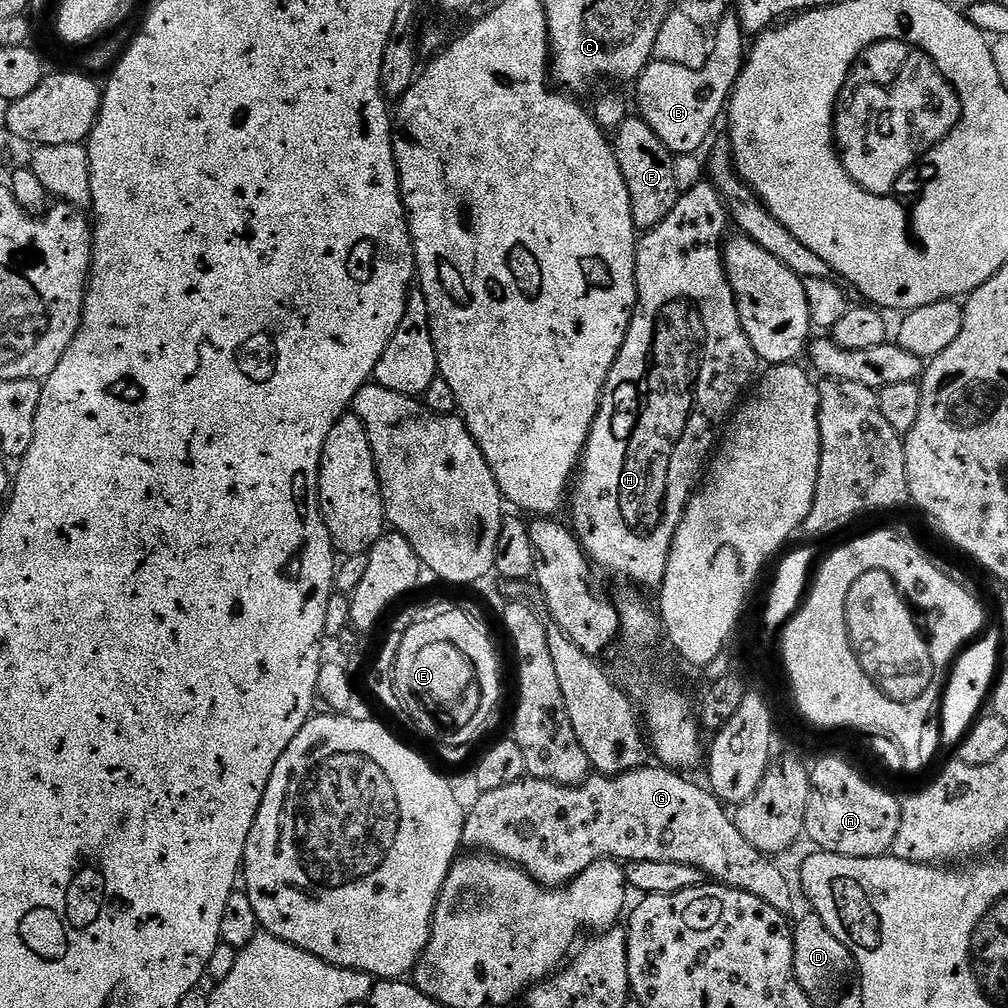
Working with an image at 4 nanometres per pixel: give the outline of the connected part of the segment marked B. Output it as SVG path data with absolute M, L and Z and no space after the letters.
M729 10L723 14L718 28L716 30L716 42L713 41L711 45L708 60L706 66L703 67L700 71L692 71L686 68L686 66L679 66L675 65L672 62L662 62L661 60L653 59L649 61L647 67L643 69L640 75L637 77L635 81L634 87L636 87L636 100L634 96L634 104L638 106L639 117L647 122L647 125L650 126L652 130L654 130L655 134L661 138L663 144L672 151L673 155L681 155L681 154L696 154L699 153L701 150L700 148L705 144L714 124L717 122L719 116L723 115L725 108L727 107L727 103L730 99L730 95L733 89L736 87L737 79L740 77L740 72L744 68L744 61L746 59L746 52L745 49L740 49L740 36L742 37L742 29L740 27L740 18L739 13L734 10Z

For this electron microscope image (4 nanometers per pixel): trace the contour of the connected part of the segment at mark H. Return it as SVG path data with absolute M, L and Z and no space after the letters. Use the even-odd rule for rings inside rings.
M701 182L689 192L681 192L674 210L670 210L670 214L666 214L666 218L662 218L658 226L654 226L649 232L639 237L636 245L636 308L632 311L632 321L626 334L626 342L622 342L622 350L606 378L598 414L592 423L588 441L584 447L584 455L580 457L580 466L570 488L570 508L572 504L570 527L584 547L589 561L597 569L598 567L605 568L606 571L629 580L632 586L639 586L641 589L656 590L664 583L666 562L670 558L670 546L682 522L682 514L688 505L688 498L697 487L698 477L706 461L717 447L722 429L729 423L742 397L753 387L758 376L758 371L756 372L758 357L754 346L750 346L750 338L746 338L746 330L742 330L742 318L738 314L736 295L728 284L728 275L724 269L724 246L726 237L729 235L728 224L730 228L730 213L720 192L711 182Z

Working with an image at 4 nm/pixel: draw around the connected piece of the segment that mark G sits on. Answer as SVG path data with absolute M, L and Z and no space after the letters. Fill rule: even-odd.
M645 766L643 768L635 768L629 772L622 773L621 776L592 774L589 775L584 783L575 784L574 786L546 782L542 778L525 775L523 780L510 782L510 786L498 786L498 790L480 792L479 795L477 795L477 800L473 802L472 808L470 804L464 818L463 847L468 850L479 850L481 853L498 856L502 860L510 861L511 864L517 864L522 871L530 873L539 884L544 885L545 889L548 890L563 888L564 885L571 882L575 876L581 876L589 866L599 860L615 858L617 861L624 862L631 848L660 848L658 856L661 860L681 860L683 864L692 864L698 870L702 870L705 877L711 878L717 884L724 884L728 888L737 888L746 894L754 894L754 898L762 898L762 902L770 902L770 906L774 906L774 910L785 914L791 913L791 882L784 877L783 870L776 865L777 861L773 859L773 857L765 856L764 853L759 852L757 848L750 846L750 842L746 842L746 838L742 838L735 819L730 815L729 809L725 807L721 800L712 795L707 787L699 788L694 781L687 780L687 778L684 777L687 775L663 766L655 767L656 768Z

